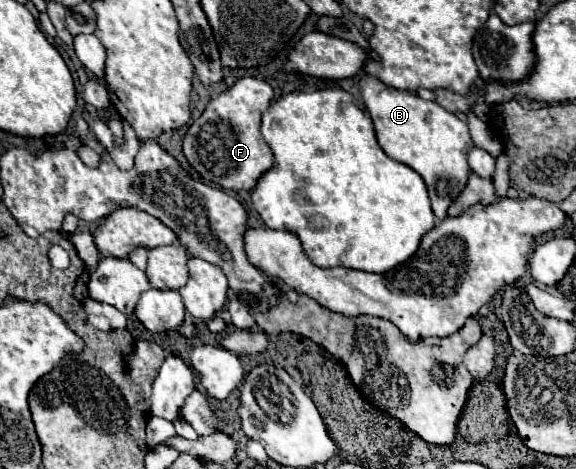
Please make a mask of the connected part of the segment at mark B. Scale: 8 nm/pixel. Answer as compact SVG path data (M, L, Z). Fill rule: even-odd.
M364 74L360 78L360 92L372 116L378 144L390 158L414 168L422 176L422 180L428 184L432 210L438 220L444 220L448 208L460 196L470 176L466 156L472 146L472 138L466 122L436 102L386 86L372 74Z

